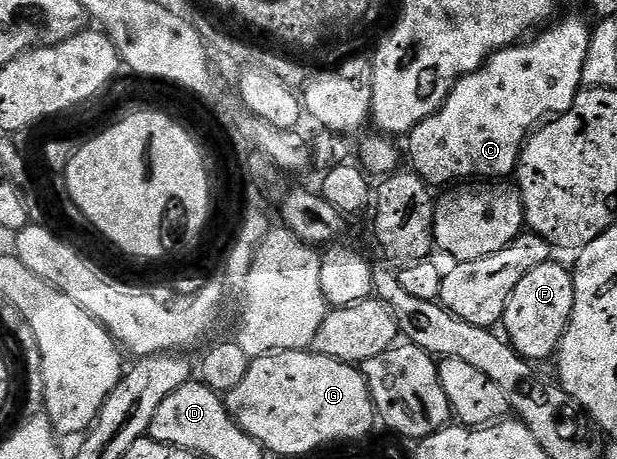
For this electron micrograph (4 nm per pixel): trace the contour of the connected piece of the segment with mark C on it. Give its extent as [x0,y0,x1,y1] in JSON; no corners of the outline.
[410,16,593,186]

